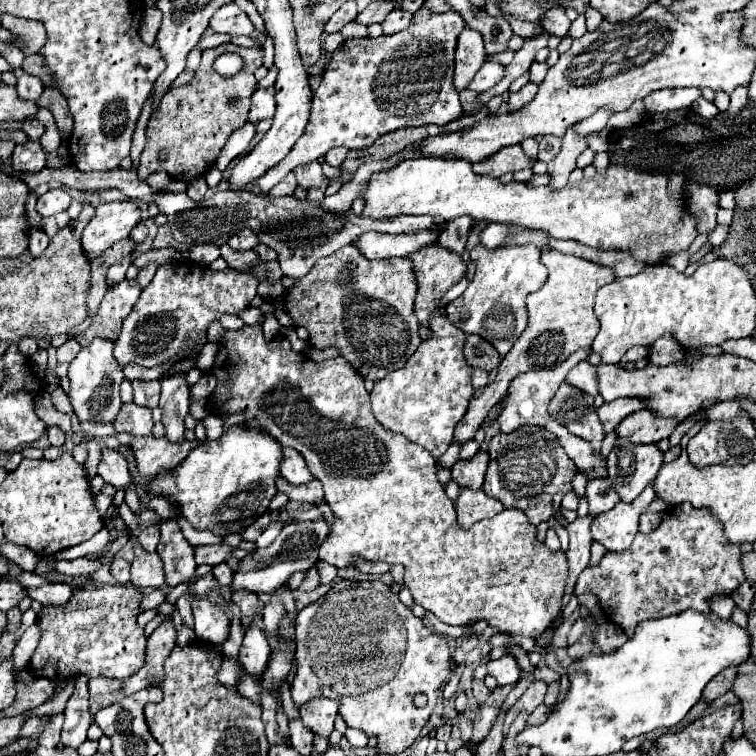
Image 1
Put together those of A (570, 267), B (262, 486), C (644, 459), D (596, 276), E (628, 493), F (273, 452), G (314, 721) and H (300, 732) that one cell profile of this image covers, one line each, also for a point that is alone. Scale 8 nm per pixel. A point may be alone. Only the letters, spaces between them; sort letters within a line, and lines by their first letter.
A D
B F
C E
G
H

